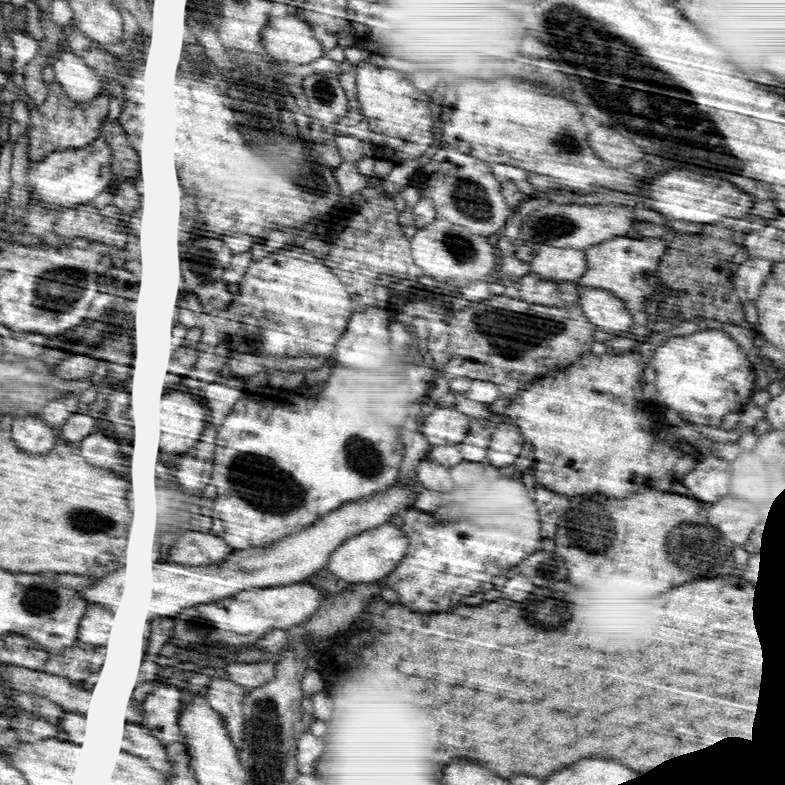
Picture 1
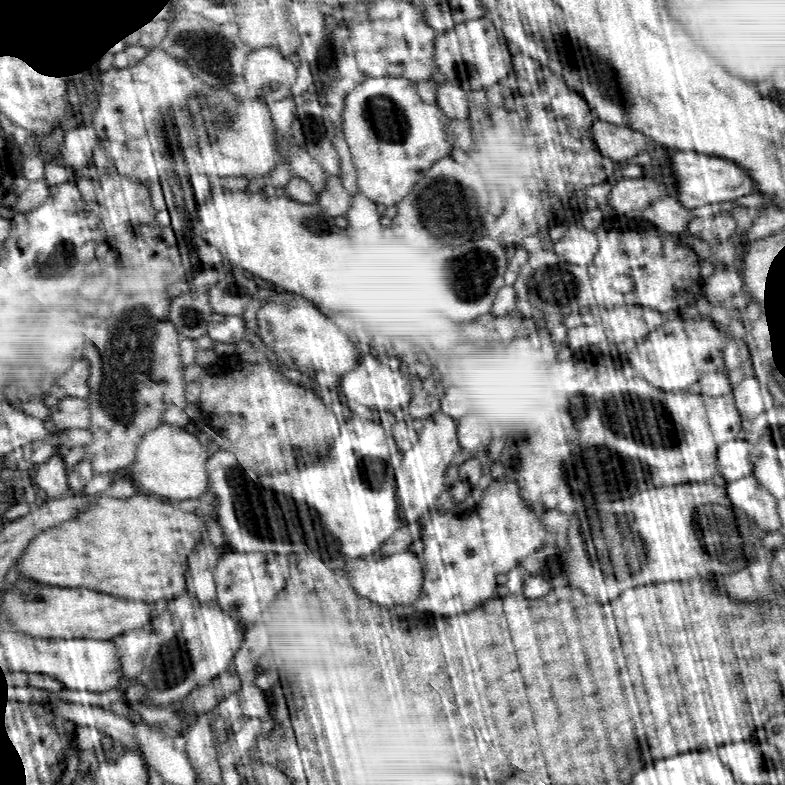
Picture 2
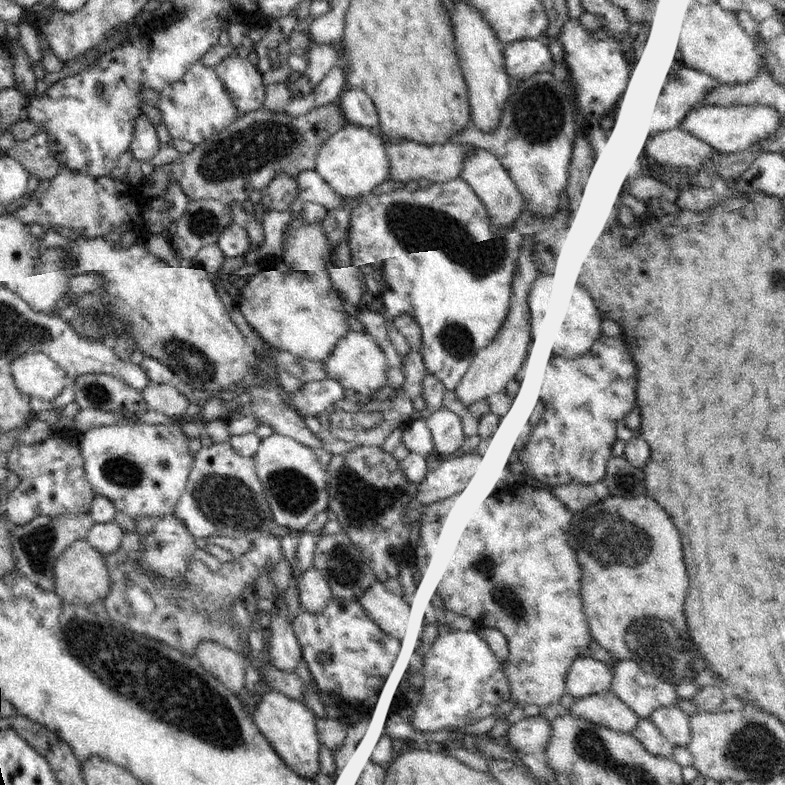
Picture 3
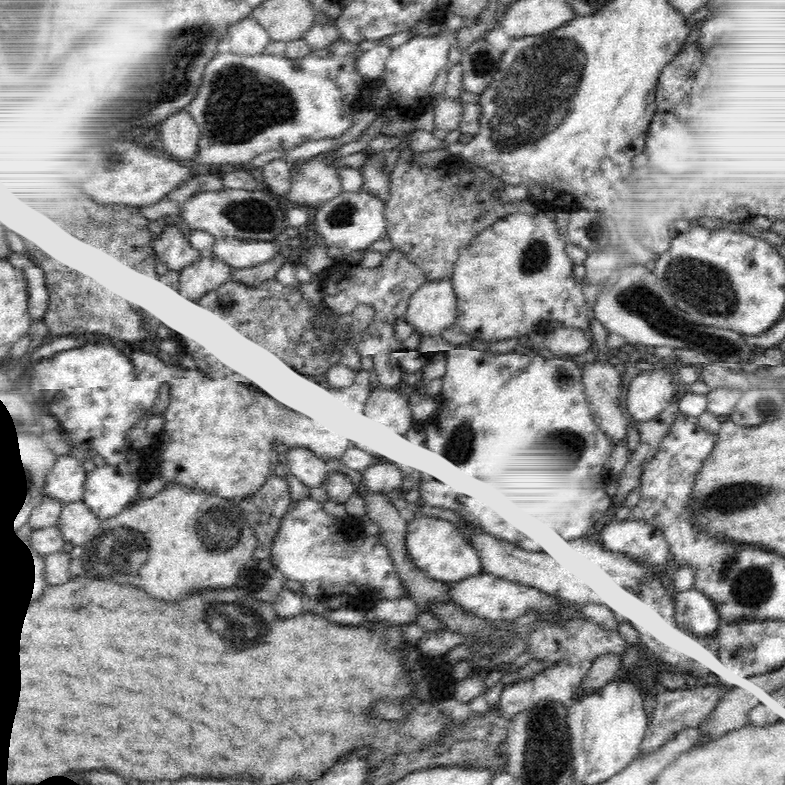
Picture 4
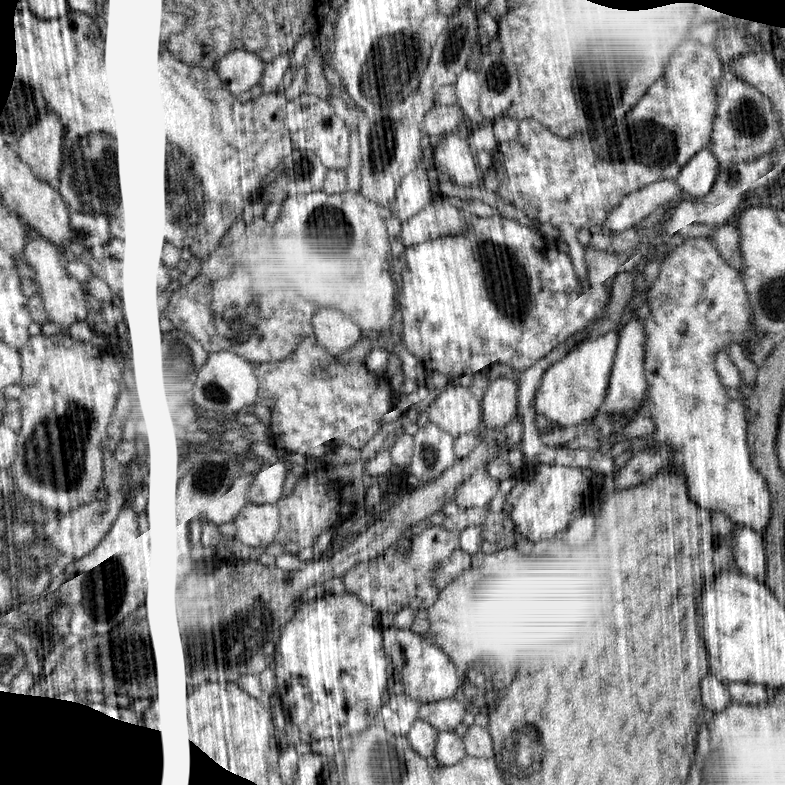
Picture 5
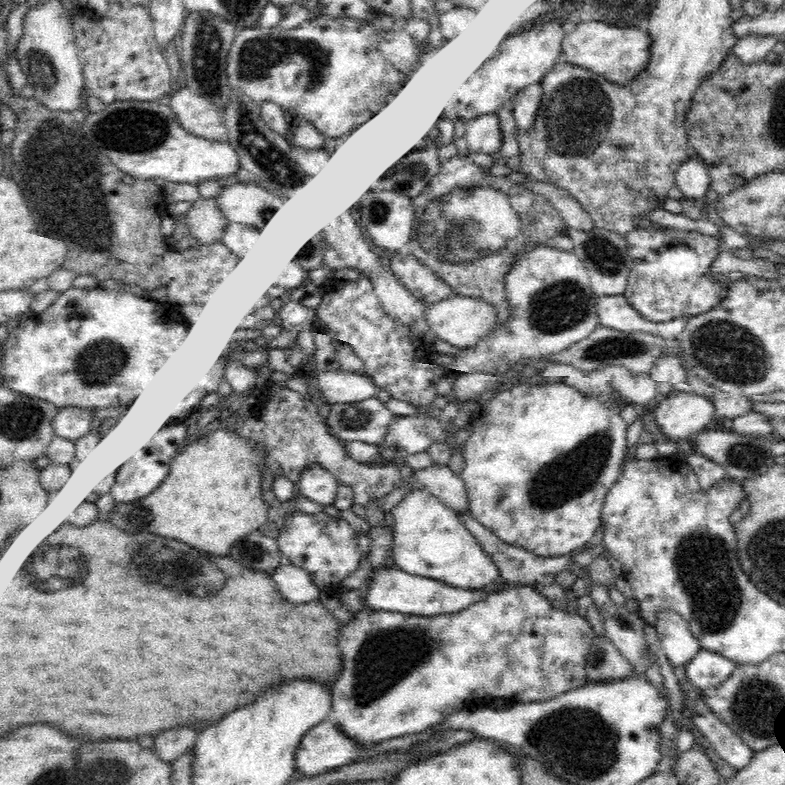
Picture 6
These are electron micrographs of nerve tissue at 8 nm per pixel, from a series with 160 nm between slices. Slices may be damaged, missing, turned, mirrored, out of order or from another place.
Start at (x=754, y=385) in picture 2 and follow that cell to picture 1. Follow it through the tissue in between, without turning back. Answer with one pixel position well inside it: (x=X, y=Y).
(x=781, y=412)

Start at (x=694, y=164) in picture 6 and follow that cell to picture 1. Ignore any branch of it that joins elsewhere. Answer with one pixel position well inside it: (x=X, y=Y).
(x=64, y=179)

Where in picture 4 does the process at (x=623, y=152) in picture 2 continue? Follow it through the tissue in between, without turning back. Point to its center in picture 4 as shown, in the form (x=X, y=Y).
(x=178, y=136)

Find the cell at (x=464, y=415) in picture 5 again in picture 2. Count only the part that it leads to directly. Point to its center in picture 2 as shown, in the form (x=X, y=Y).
(x=474, y=432)

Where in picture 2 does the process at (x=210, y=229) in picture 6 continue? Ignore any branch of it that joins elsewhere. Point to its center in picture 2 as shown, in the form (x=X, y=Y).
(x=619, y=325)

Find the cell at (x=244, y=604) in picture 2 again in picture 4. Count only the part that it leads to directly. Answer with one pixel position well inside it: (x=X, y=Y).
(x=640, y=539)

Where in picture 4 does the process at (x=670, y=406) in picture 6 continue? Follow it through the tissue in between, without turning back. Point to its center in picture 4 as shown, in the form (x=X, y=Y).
(x=648, y=396)

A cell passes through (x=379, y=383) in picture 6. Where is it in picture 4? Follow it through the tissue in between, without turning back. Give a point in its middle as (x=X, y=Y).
(x=389, y=288)

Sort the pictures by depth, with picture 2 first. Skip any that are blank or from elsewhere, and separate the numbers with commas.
2, 3, 1, 4, 5, 6

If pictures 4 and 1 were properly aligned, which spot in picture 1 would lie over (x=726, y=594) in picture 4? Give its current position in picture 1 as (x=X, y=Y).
(x=65, y=604)

